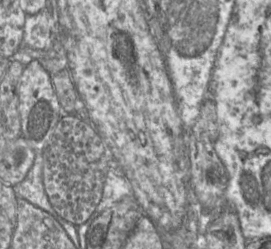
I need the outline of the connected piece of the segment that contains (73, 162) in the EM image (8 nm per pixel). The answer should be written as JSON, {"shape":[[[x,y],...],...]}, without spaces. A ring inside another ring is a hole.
{"shape":[[[63,114],[52,136],[42,151],[43,185],[48,200],[56,213],[69,223],[85,223],[99,204],[108,162],[113,156],[101,136],[76,114]]]}

